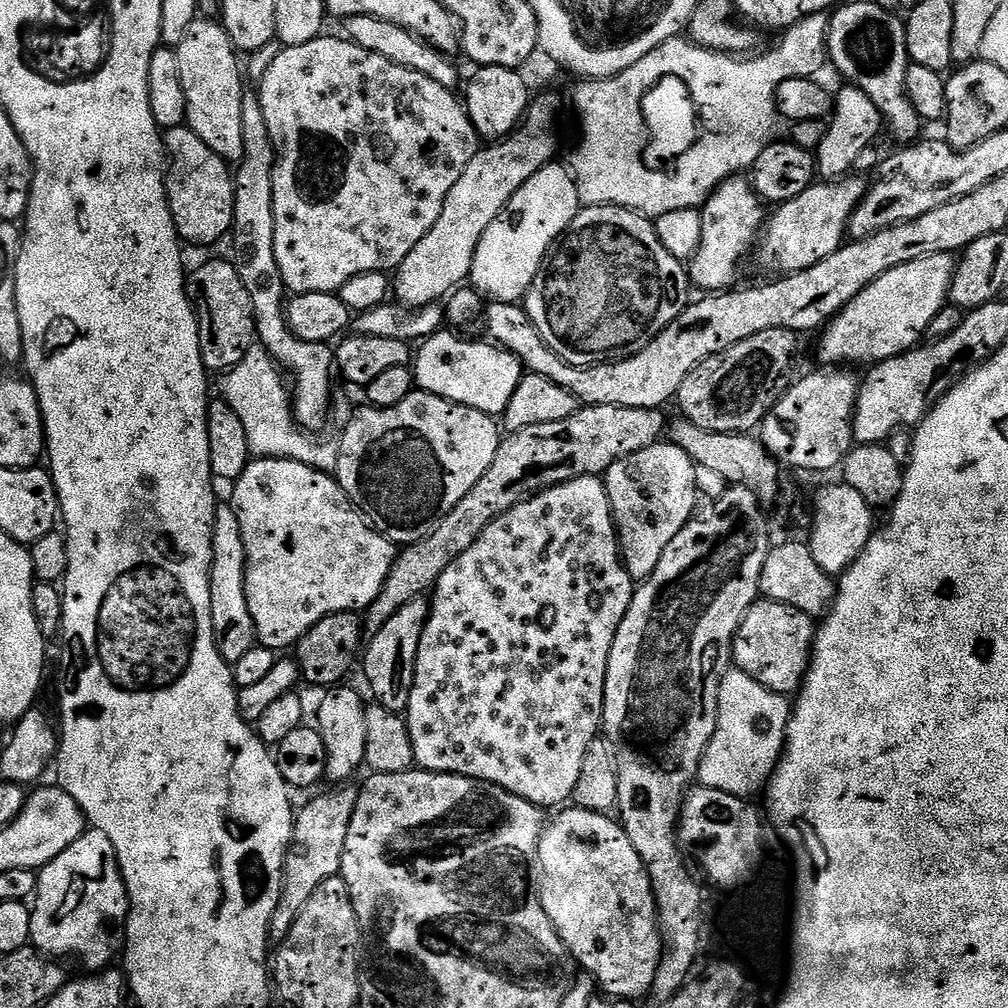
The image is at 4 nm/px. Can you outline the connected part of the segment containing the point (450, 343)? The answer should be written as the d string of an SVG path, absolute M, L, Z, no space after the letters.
M441 330L415 349L415 387L455 404L482 410L493 418L503 417L506 406L510 406L510 397L514 390L518 390L522 375L520 359L491 342L479 344L476 340L463 340L460 336L463 335L452 330Z

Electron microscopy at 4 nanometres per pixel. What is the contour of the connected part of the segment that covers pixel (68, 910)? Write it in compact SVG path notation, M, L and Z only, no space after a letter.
M86 830L58 858L39 869L36 882L36 895L32 910L31 947L48 958L73 956L81 960L89 973L101 973L109 967L112 959L121 955L124 947L124 927L128 924L128 888L120 873L120 863L114 846L106 834Z

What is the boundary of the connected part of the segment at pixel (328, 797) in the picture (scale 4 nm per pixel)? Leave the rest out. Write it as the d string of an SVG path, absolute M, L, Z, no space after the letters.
M332 786L329 792L316 796L304 809L297 811L292 825L292 846L288 861L284 863L284 885L270 922L273 941L282 942L290 934L298 914L310 902L310 894L322 886L331 876L340 875L342 850L346 846L346 830L350 818L354 818L354 806L358 802L358 791L352 786Z

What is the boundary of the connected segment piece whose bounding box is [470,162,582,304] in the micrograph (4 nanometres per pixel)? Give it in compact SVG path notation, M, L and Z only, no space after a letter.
M560 162L542 166L534 178L522 186L501 210L498 218L486 226L474 254L470 284L481 297L498 304L520 304L527 296L546 254L557 238L574 222L581 210L576 179Z

